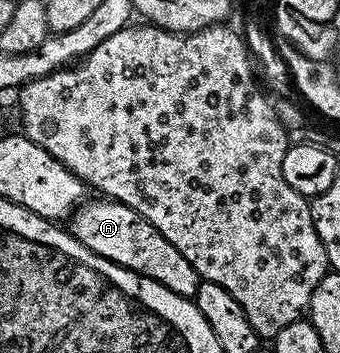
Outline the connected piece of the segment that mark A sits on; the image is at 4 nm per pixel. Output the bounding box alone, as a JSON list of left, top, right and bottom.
[69,200,200,299]

